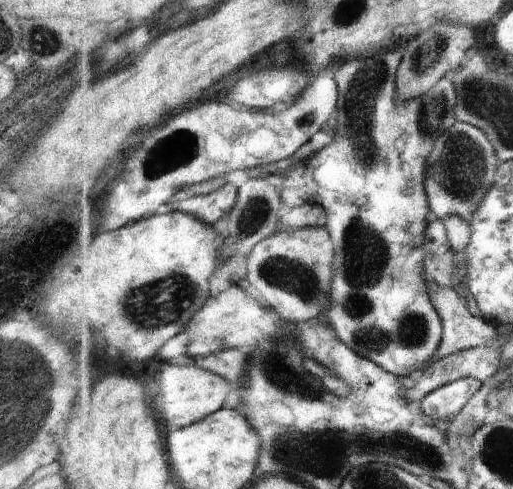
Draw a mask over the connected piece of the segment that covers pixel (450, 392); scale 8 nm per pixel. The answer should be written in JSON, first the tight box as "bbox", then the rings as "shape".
{"bbox":[421,378,484,420],"shape":[[[464,378],[451,382],[435,392],[431,392],[421,403],[422,410],[434,420],[449,420],[459,414],[475,396],[484,382],[476,378]]]}

